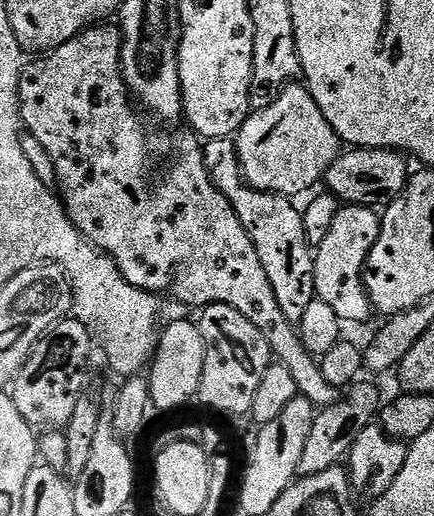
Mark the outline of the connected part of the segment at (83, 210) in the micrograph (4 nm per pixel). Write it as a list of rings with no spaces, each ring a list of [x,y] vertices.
[[[110,25],[87,27],[85,31],[81,31],[76,37],[69,39],[67,43],[57,47],[55,51],[35,58],[38,59],[35,63],[27,62],[23,66],[22,76],[20,77],[18,101],[22,105],[22,127],[25,130],[30,130],[34,134],[35,141],[46,150],[46,155],[50,158],[51,165],[54,166],[54,175],[58,178],[59,188],[57,187],[57,190],[60,192],[62,202],[66,204],[66,211],[70,215],[70,219],[78,226],[80,233],[88,242],[99,247],[106,254],[114,256],[120,273],[132,285],[136,285],[140,289],[151,293],[159,293],[158,291],[168,290],[174,283],[175,297],[180,302],[187,303],[190,307],[201,309],[208,306],[209,303],[227,303],[235,307],[240,313],[244,313],[244,317],[248,317],[248,321],[252,321],[252,325],[256,325],[256,329],[260,329],[260,333],[264,333],[264,337],[270,343],[271,356],[292,373],[298,392],[303,398],[312,401],[320,409],[338,402],[342,396],[341,390],[330,385],[325,380],[317,358],[304,349],[302,338],[298,336],[295,324],[291,323],[288,317],[285,316],[284,309],[274,292],[272,281],[268,281],[268,273],[256,253],[256,245],[252,245],[252,237],[248,237],[244,225],[240,225],[240,217],[236,217],[236,213],[232,209],[226,195],[223,191],[219,191],[212,180],[210,180],[210,174],[202,156],[202,147],[197,138],[189,137],[190,139],[179,141],[178,155],[172,156],[167,161],[166,172],[162,175],[163,181],[166,182],[166,188],[163,191],[154,191],[153,185],[150,184],[154,179],[154,159],[150,156],[150,139],[146,136],[146,127],[142,124],[141,117],[138,116],[139,108],[136,106],[130,89],[126,85],[125,77],[122,76],[122,29],[118,25],[114,25],[114,27],[106,26]]]

